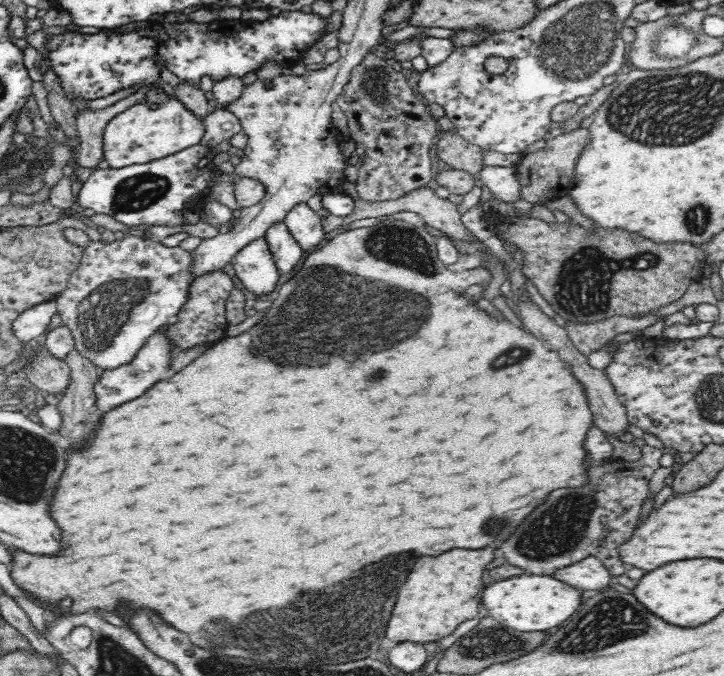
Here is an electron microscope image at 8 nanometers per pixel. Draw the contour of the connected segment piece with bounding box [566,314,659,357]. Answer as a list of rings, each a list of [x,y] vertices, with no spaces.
[[[649,314],[632,319],[618,316],[603,320],[602,323],[578,324],[567,323],[567,332],[572,345],[588,357],[592,352],[604,349],[615,336],[629,331],[642,331],[659,321],[658,314]]]

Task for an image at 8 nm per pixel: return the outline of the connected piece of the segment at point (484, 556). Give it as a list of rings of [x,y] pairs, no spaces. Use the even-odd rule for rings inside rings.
[[[488,546],[484,550],[448,550],[440,556],[424,556],[418,558],[412,572],[408,574],[408,580],[400,588],[398,602],[394,606],[392,618],[388,622],[388,630],[385,637],[392,642],[410,641],[415,643],[438,642],[442,637],[451,634],[463,621],[474,618],[476,606],[480,604],[478,594],[482,590],[482,576],[484,568],[494,560],[494,550]]]

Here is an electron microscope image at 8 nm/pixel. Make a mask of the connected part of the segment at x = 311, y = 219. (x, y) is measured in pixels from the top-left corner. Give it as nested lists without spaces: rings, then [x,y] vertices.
[[[300,202],[288,211],[284,220],[290,234],[305,251],[314,251],[324,240],[322,219],[316,211],[312,211],[306,202]]]

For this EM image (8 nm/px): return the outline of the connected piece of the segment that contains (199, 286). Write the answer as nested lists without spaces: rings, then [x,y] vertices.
[[[215,270],[204,273],[196,277],[188,290],[188,300],[180,306],[180,313],[168,323],[167,336],[171,346],[173,346],[174,355],[187,351],[196,346],[205,346],[207,349],[212,348],[218,341],[224,340],[228,332],[228,318],[227,318],[227,300],[230,293],[234,290],[234,282],[228,273],[222,270]]]

